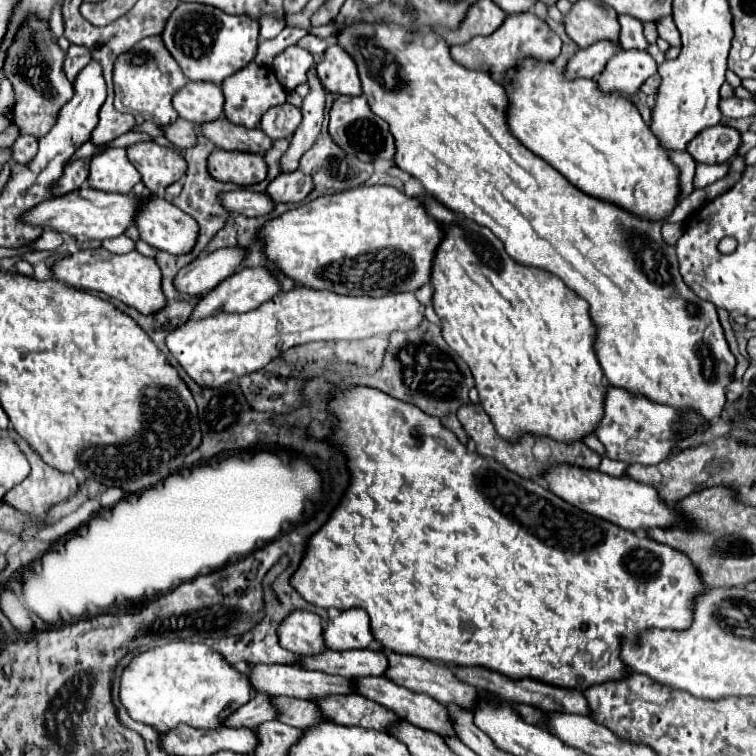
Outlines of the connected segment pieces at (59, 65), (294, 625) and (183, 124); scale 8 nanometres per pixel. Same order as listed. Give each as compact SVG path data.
M37 17L29 19L29 23L17 33L3 71L15 89L13 123L19 127L21 135L33 135L37 139L43 137L55 123L59 109L73 97L73 85L67 81L67 77L63 77L63 57L65 51L61 51L59 45L51 39L49 25Z
M293 611L279 627L279 643L283 649L299 655L313 657L323 653L323 625L319 615L311 611Z
M177 119L175 123L163 127L165 129L165 137L181 147L181 149L189 149L189 147L195 147L197 145L197 129L193 123L189 121L183 121L183 119Z

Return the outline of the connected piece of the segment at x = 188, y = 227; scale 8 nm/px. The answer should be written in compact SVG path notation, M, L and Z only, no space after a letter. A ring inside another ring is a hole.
M155 195L147 197L147 205L135 225L145 243L171 255L191 253L199 235L199 225L191 215Z

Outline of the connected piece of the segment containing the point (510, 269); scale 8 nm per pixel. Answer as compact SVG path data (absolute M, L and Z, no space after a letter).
M461 217L459 225L445 227L445 239L441 241L435 261L433 261L431 283L435 287L433 307L435 307L435 313L441 317L443 339L469 365L469 369L475 377L475 387L479 391L481 407L489 413L499 437L503 437L509 443L517 443L519 437L523 437L523 435L539 435L539 437L549 437L553 441L561 441L561 443L575 443L575 441L583 441L583 437L595 433L595 429L603 417L605 385L603 385L601 365L599 365L599 361L595 361L593 345L597 339L597 327L589 317L587 301L581 301L581 297L575 297L575 293L571 293L571 289L567 289L555 275L551 275L543 269L515 265L515 261L511 261L511 257L507 257L503 243L489 229L483 229L481 225L475 225L475 221L467 221L465 217Z

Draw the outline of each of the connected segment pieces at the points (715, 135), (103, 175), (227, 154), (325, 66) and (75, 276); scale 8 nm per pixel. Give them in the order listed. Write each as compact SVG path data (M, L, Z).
M715 125L703 129L703 133L691 139L687 145L687 153L691 153L695 163L723 163L737 153L739 145L739 131L727 125Z
M111 147L91 161L89 187L113 193L131 193L133 185L139 183L139 171L127 159L125 147Z
M215 149L215 153L209 157L209 175L215 181L247 187L261 183L267 177L267 163L263 161L263 155Z
M331 43L325 49L323 59L317 65L317 77L321 85L335 95L361 95L361 81L357 77L355 63L351 57L339 49L339 45Z
M85 249L75 255L69 255L55 263L53 267L55 279L63 281L75 289L83 291L101 291L133 309L137 309L143 315L155 315L165 309L167 299L161 291L161 269L155 263L155 259L143 257L137 251L131 251L127 255L115 255L107 249Z

